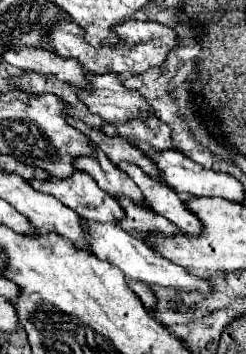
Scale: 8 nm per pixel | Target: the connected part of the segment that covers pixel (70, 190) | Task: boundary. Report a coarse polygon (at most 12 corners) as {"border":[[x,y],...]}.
{"border":[[90,175],[30,185],[98,223],[120,223],[122,205]]}

